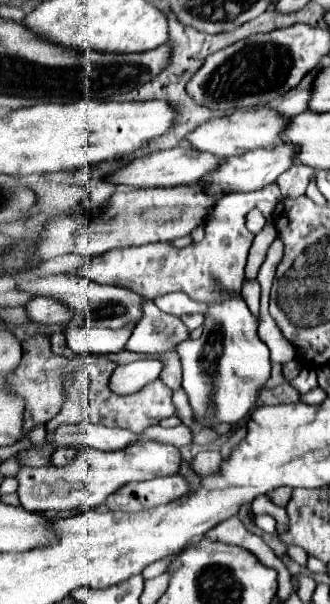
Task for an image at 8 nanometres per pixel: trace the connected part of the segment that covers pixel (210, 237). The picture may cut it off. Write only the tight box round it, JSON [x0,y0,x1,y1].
[75,184,283,302]

